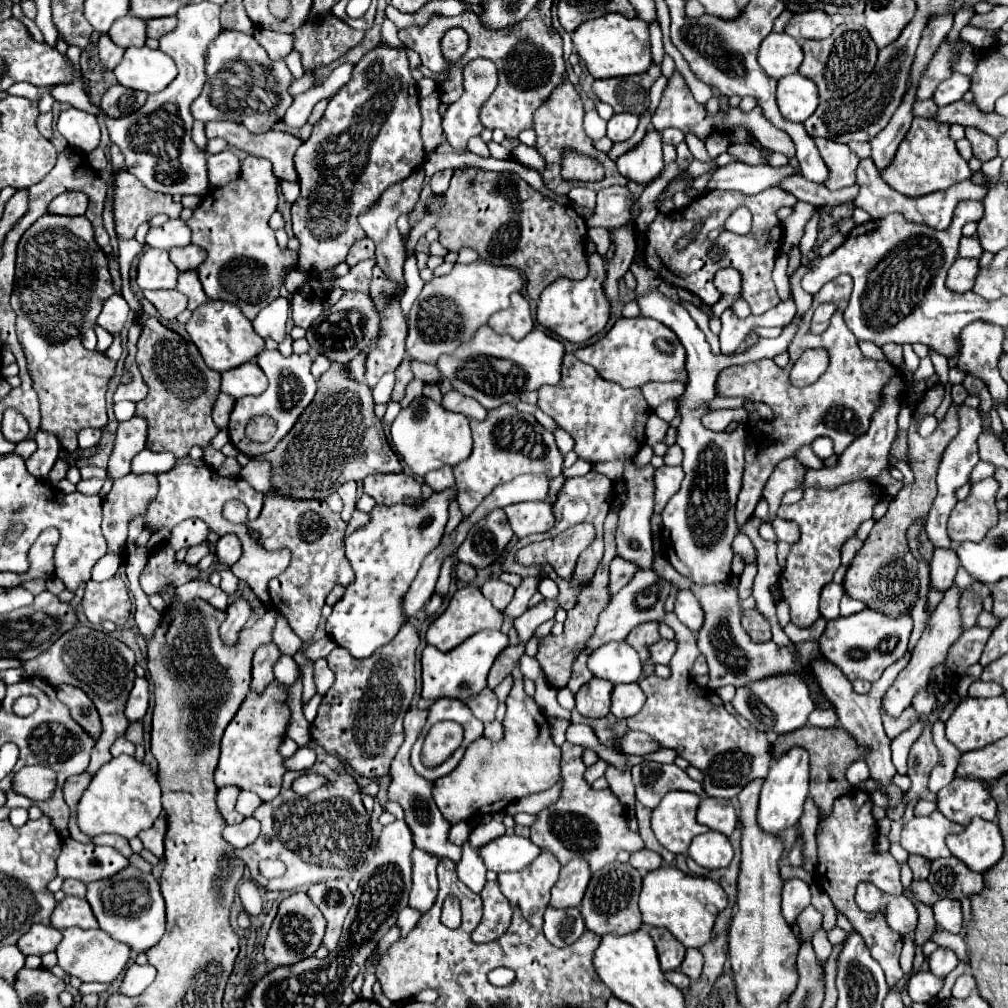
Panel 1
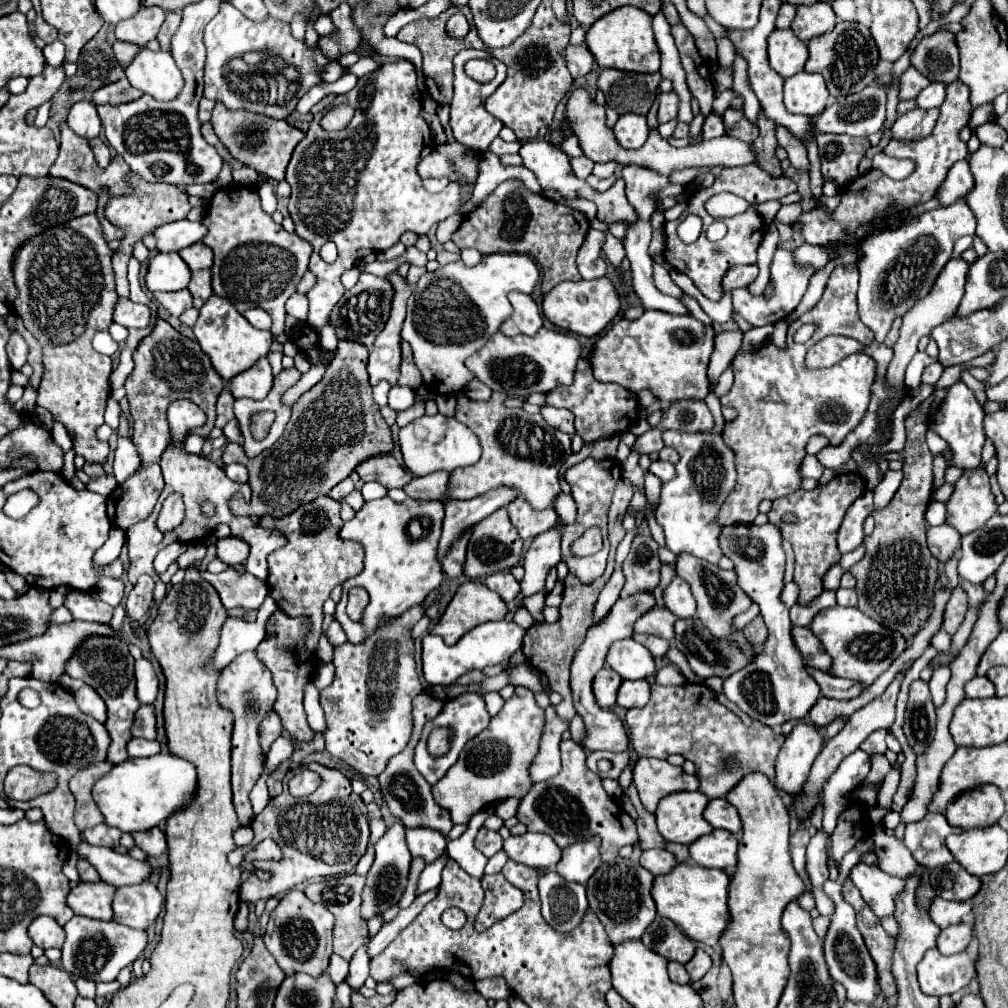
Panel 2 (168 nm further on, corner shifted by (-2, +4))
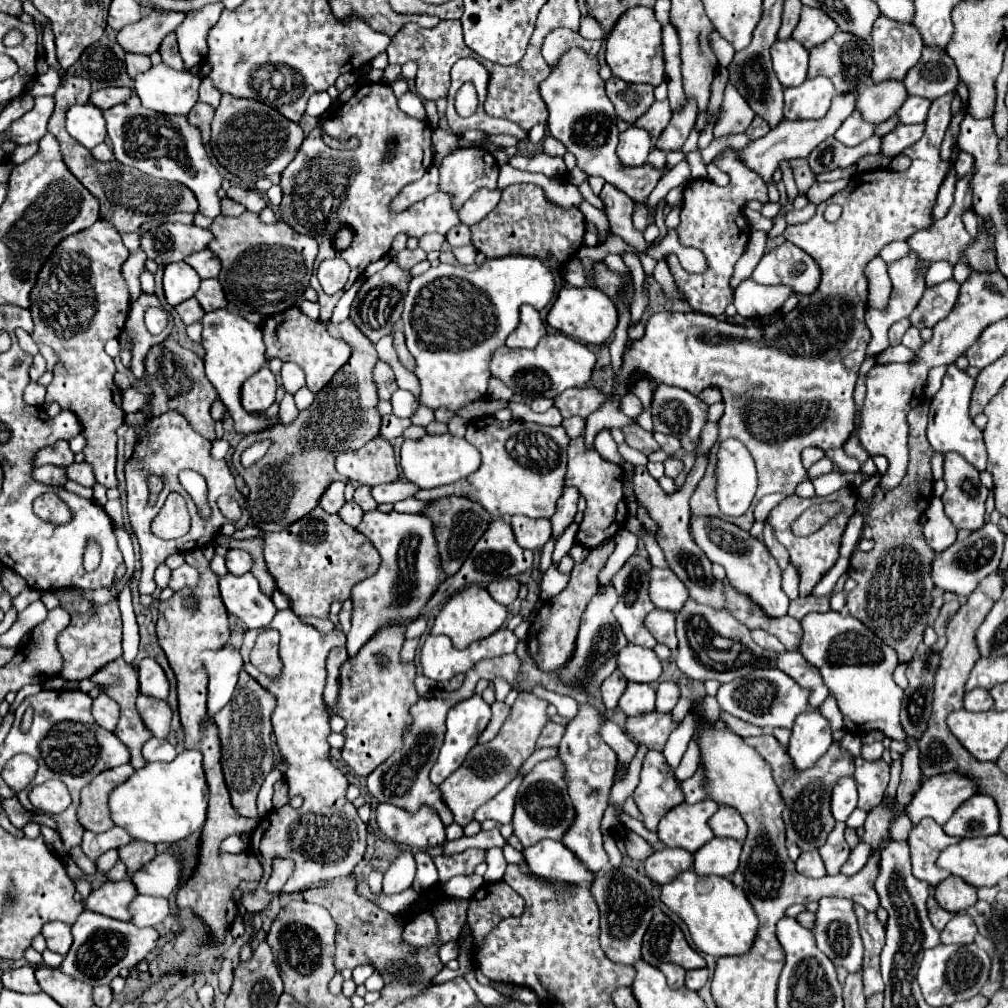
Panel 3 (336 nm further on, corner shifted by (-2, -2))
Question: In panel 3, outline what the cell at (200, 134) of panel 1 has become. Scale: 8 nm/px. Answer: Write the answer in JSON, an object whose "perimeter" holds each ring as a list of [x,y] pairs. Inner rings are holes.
{"perimeter":[[[201,79],[201,87],[199,87],[199,101],[203,103],[209,103],[213,107],[219,105],[219,99],[221,99],[221,93],[215,91],[215,85],[211,83],[211,79]]]}

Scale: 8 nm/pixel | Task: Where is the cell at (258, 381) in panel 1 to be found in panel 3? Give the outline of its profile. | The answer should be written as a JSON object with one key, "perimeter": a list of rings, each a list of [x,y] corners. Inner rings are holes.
{"perimeter":[[[261,367],[255,375],[251,375],[241,391],[241,403],[247,413],[265,413],[275,403],[275,375]]]}

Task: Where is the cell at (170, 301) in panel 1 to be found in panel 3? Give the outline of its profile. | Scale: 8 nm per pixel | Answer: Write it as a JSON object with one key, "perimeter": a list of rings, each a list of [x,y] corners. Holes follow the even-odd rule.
{"perimeter":[[[191,297],[191,299],[183,301],[181,305],[177,305],[177,307],[175,307],[175,311],[179,313],[179,317],[183,319],[183,323],[185,323],[185,325],[197,323],[197,321],[201,321],[201,319],[203,319],[203,315],[205,315],[203,307],[199,305],[199,301],[197,301],[195,297]]]}

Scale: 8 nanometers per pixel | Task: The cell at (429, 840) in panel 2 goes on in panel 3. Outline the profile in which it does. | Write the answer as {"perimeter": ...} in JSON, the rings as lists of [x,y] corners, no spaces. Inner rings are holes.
{"perimeter":[[[379,803],[377,827],[389,839],[409,847],[437,847],[445,843],[445,825],[431,807],[421,807],[411,813],[391,803]]]}

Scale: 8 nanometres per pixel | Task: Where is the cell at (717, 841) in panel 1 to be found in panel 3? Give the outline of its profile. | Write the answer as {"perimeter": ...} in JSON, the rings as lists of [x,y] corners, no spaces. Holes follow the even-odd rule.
{"perimeter":[[[713,837],[711,843],[705,843],[695,855],[693,871],[697,875],[719,875],[719,877],[732,878],[739,865],[741,843],[731,837]]]}

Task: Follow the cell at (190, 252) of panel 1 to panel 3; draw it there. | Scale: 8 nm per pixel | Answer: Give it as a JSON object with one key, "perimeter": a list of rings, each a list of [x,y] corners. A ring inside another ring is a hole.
{"perimeter":[[[203,249],[191,257],[185,259],[197,273],[201,279],[211,279],[217,277],[221,271],[221,261],[219,257],[215,257],[215,253],[211,253],[209,249]]]}

